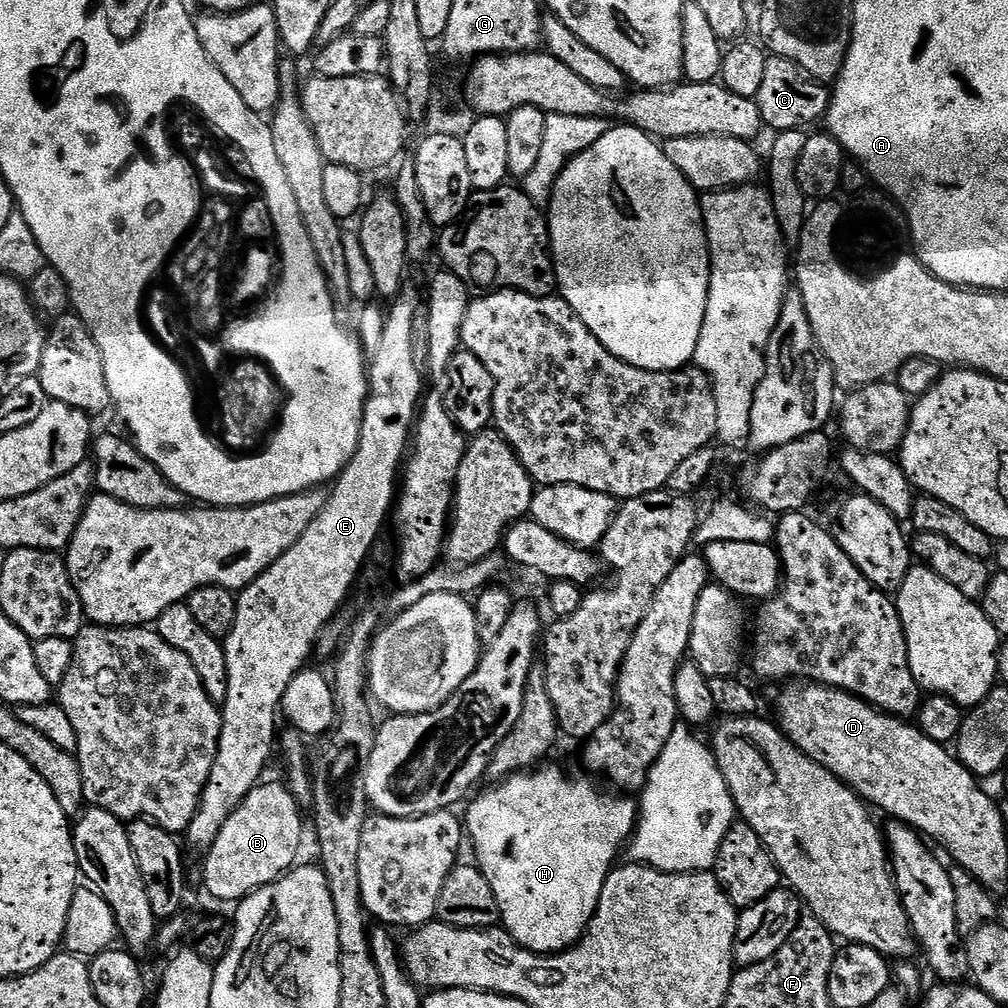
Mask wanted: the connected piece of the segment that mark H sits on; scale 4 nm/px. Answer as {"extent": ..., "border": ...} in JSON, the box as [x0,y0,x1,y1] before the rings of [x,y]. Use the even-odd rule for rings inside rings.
{"extent":[466,767,638,954],"border":[[[544,767],[518,772],[482,793],[468,808],[466,836],[472,839],[475,863],[494,890],[504,931],[526,950],[551,954],[566,951],[587,932],[602,886],[617,863],[616,855],[635,833],[638,804],[627,800],[627,795],[603,792],[588,780],[568,780],[560,768]]]}

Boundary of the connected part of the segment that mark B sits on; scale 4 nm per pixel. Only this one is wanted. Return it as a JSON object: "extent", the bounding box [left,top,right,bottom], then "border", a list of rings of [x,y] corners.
{"extent":[203,783,304,902],"border":[[[287,783],[257,784],[250,794],[226,818],[222,826],[222,834],[214,842],[214,846],[203,857],[204,860],[204,884],[208,892],[216,900],[232,900],[239,902],[244,897],[257,892],[262,886],[275,884],[281,876],[285,875],[297,863],[296,855],[300,852],[300,843],[304,840],[304,820],[300,817],[301,805],[292,797],[292,792]]]}

